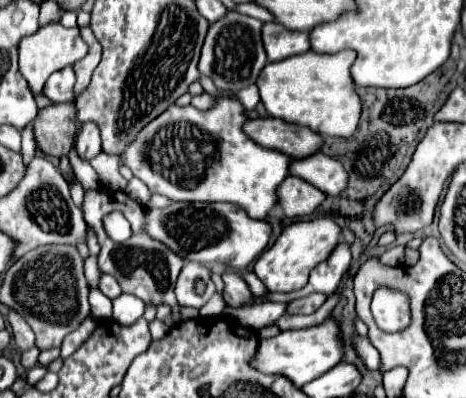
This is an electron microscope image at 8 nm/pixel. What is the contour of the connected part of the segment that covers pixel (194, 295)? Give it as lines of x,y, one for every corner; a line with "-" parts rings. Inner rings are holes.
187,263
175,283
177,303
183,307
203,307
209,297
215,293
215,285
211,281
211,271
201,263

